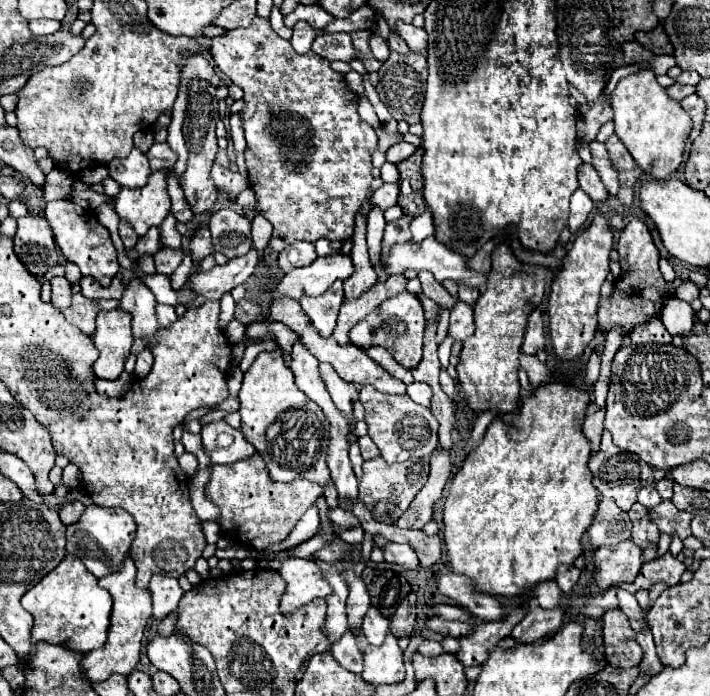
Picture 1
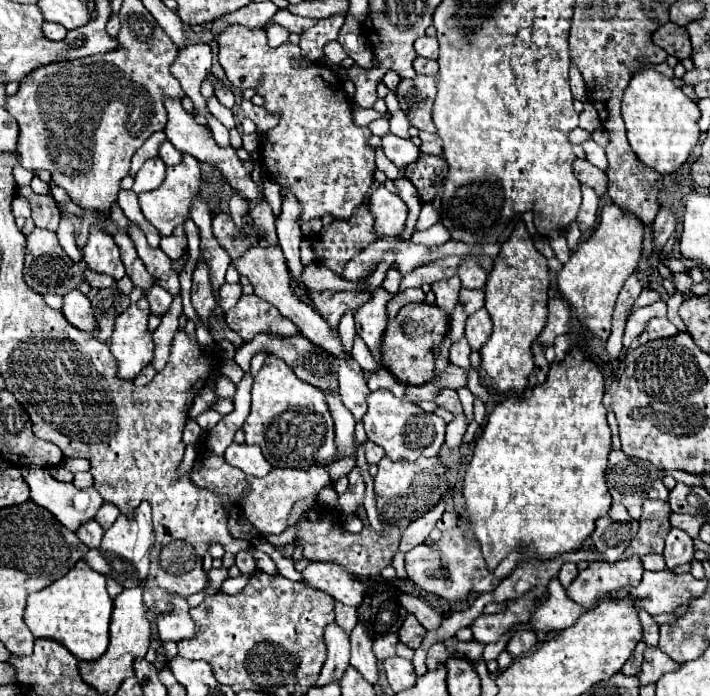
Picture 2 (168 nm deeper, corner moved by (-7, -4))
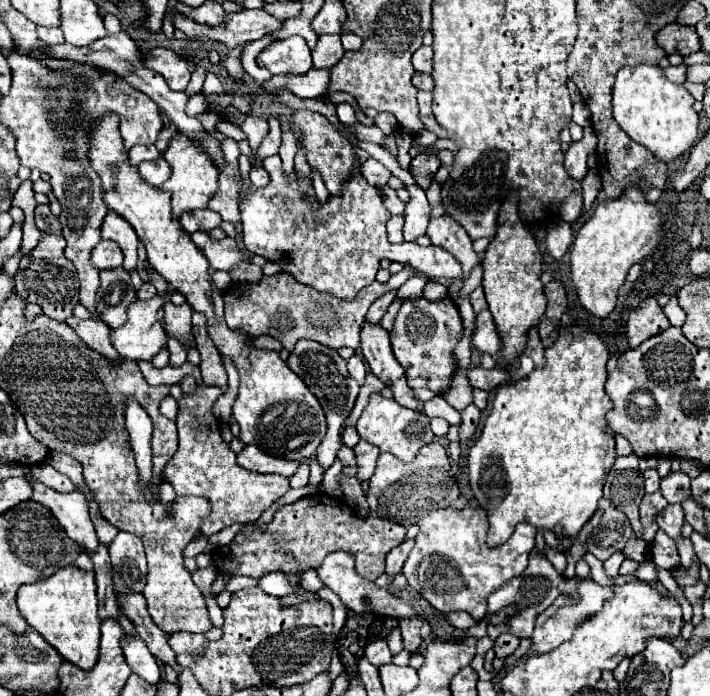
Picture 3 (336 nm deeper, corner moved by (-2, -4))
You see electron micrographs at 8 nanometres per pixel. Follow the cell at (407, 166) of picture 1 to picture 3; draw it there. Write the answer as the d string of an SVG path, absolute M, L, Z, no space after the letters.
M419 154L419 156L415 156L411 160L411 170L409 172L417 180L417 186L427 190L431 186L431 182L433 182L435 172L439 170L439 166L441 166L441 162L439 162L437 156L433 156L433 154Z

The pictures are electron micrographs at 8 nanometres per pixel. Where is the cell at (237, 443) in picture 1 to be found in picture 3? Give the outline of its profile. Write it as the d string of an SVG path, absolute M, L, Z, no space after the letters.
M245 446L243 452L237 454L237 462L239 462L239 466L243 466L251 472L281 474L285 478L291 478L301 466L301 462L297 462L297 460L283 460L283 458L269 456L265 452L261 452L257 446Z

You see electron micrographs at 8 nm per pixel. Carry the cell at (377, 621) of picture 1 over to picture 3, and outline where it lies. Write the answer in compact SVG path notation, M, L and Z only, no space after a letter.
M375 640L371 642L367 648L365 648L365 656L367 660L373 664L373 666L383 666L383 664L389 664L393 654L389 652L389 646L385 640Z

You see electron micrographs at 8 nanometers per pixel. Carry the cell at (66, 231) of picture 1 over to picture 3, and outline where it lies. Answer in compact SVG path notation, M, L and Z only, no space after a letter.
M101 240L91 256L93 264L99 270L107 270L107 268L119 268L123 264L123 252L119 248L119 244L115 244L113 240Z

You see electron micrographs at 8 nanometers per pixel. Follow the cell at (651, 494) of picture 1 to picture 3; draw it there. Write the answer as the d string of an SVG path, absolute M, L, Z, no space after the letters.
M655 468L645 470L645 472L643 472L643 478L645 478L645 492L651 494L651 492L657 492L657 490L659 490L661 478L659 478L659 474L657 474Z

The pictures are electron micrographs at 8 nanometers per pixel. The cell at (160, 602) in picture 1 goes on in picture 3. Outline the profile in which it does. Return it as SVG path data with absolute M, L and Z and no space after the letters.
M179 632L169 636L169 646L177 654L203 654L207 648L209 640L203 634L189 634L189 632Z

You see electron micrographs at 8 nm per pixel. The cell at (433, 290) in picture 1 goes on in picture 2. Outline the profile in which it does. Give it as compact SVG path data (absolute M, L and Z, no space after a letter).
M460 290L460 304L466 314L472 314L484 306L484 290Z

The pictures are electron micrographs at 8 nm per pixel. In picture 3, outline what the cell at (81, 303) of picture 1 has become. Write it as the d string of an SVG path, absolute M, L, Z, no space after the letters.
M111 268L101 272L101 290L97 294L97 306L101 320L111 328L119 328L127 322L127 308L137 298L125 268Z

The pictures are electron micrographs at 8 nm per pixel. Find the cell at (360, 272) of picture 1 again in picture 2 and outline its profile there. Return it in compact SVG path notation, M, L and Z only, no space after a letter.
M376 288L370 296L370 300L366 304L362 304L356 314L354 314L354 322L356 322L356 332L358 336L366 342L366 346L372 350L372 356L376 360L380 360L380 342L382 342L382 334L386 330L386 302L392 298L390 292L386 292L384 288Z

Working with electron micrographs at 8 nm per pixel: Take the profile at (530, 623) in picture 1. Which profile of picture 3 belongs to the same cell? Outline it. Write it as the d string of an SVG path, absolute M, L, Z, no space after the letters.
M503 634L503 636L499 636L499 638L495 640L495 644L493 644L493 650L495 650L497 658L505 660L507 656L511 656L511 654L517 650L517 646L519 646L519 638L517 638L517 636Z

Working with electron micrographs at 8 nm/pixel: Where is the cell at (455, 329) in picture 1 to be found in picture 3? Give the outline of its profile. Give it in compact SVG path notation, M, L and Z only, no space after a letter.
M489 310L477 314L477 330L473 334L473 346L487 354L497 354L501 350L501 338Z

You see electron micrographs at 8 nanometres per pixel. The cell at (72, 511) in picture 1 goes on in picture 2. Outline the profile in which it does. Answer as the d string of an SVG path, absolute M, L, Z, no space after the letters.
M88 520L88 524L82 524L78 530L76 530L76 536L88 546L88 548L96 548L102 540L102 534L104 534L104 528L96 522L96 520Z

